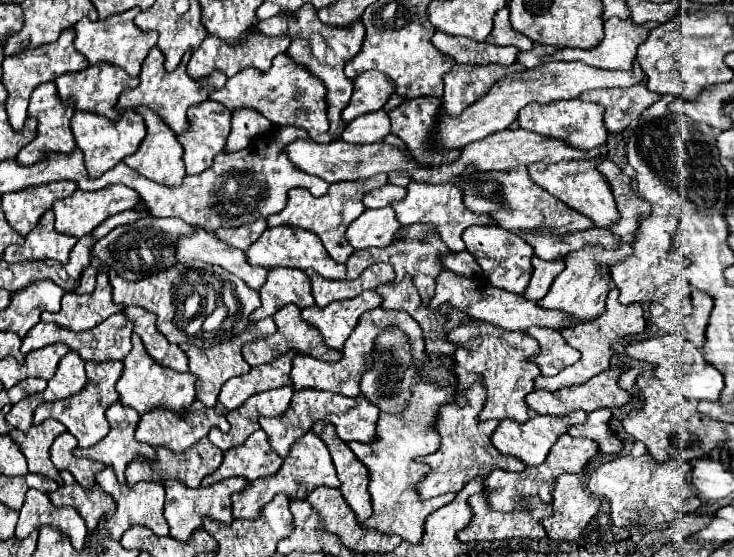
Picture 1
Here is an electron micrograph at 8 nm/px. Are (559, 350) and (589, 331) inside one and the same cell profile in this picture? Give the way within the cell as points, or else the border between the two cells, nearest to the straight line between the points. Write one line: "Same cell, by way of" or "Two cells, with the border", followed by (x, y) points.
Two cells, with the border (540, 376), (555, 376), (566, 366), (575, 364), (580, 359), (581, 354), (564, 340), (564, 337), (560, 334), (560, 329)

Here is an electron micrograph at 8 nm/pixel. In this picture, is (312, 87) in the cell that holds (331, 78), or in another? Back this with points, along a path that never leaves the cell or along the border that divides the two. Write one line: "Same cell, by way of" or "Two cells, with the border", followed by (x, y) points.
Two cells, with the border (306, 68), (311, 75), (316, 76), (326, 87), (325, 99), (329, 120), (328, 134), (333, 139)

